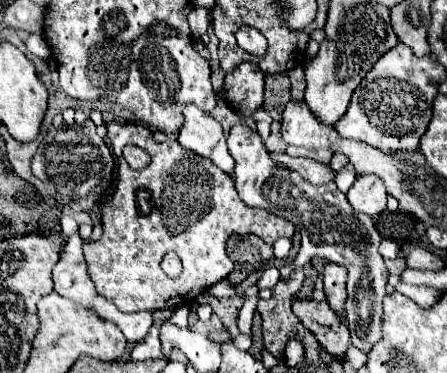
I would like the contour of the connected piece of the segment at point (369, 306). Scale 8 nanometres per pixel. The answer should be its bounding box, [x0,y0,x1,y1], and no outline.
[227,124,389,352]

